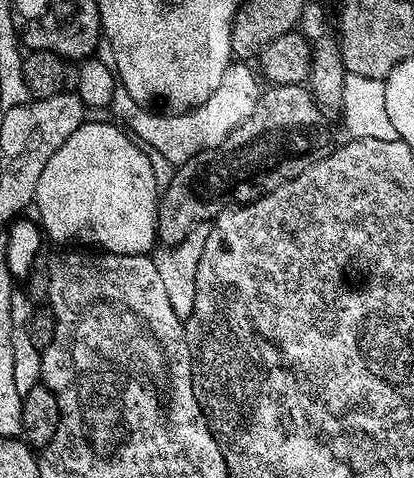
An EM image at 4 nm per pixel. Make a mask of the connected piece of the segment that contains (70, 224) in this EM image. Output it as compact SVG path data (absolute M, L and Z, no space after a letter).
M84 122L58 149L51 154L50 160L39 177L37 195L35 199L35 209L41 215L39 217L40 227L44 235L49 236L57 246L69 246L74 240L77 246L92 246L94 249L110 252L111 254L127 254L128 256L143 256L152 253L153 244L158 243L157 238L157 202L159 199L159 184L157 188L157 172L153 169L153 164L149 161L150 153L128 131L122 130L116 123L113 124L90 124Z

